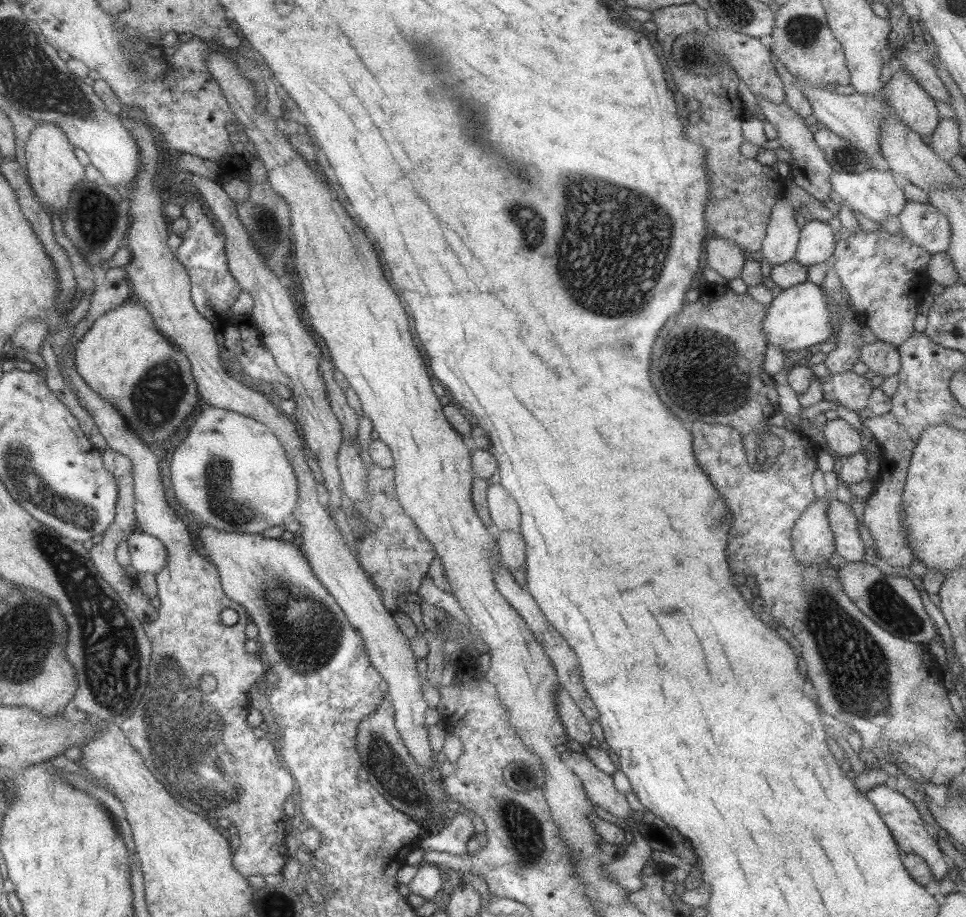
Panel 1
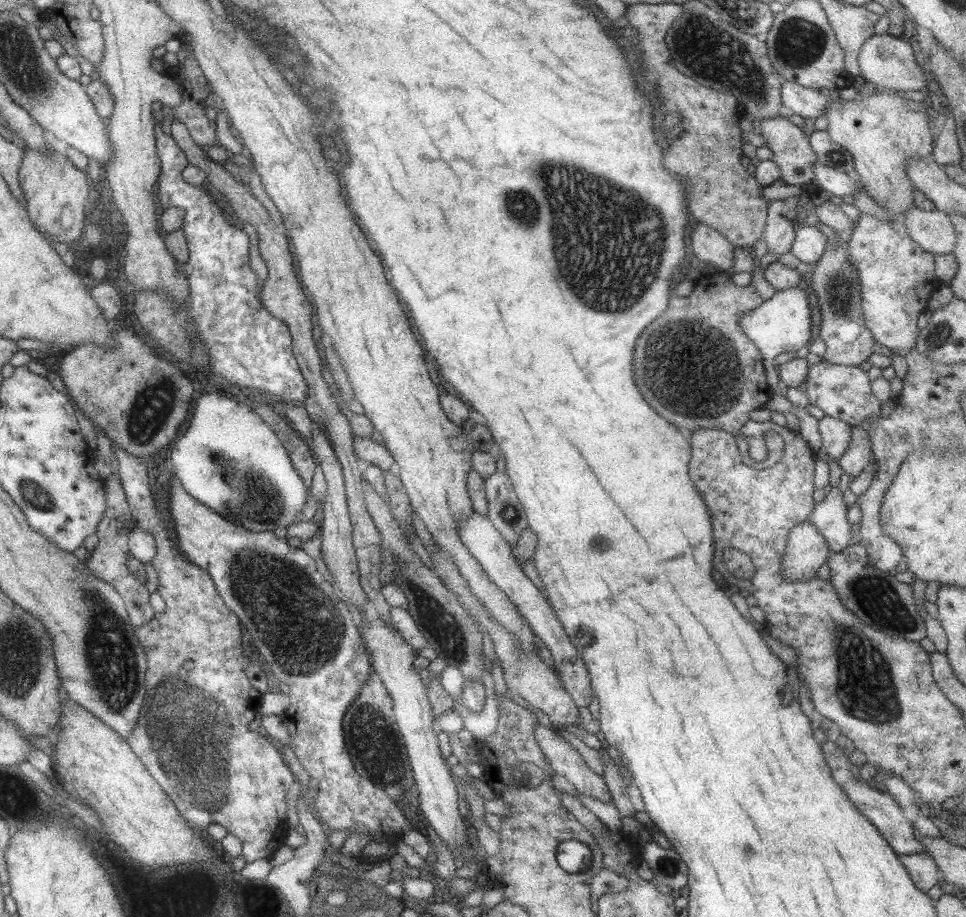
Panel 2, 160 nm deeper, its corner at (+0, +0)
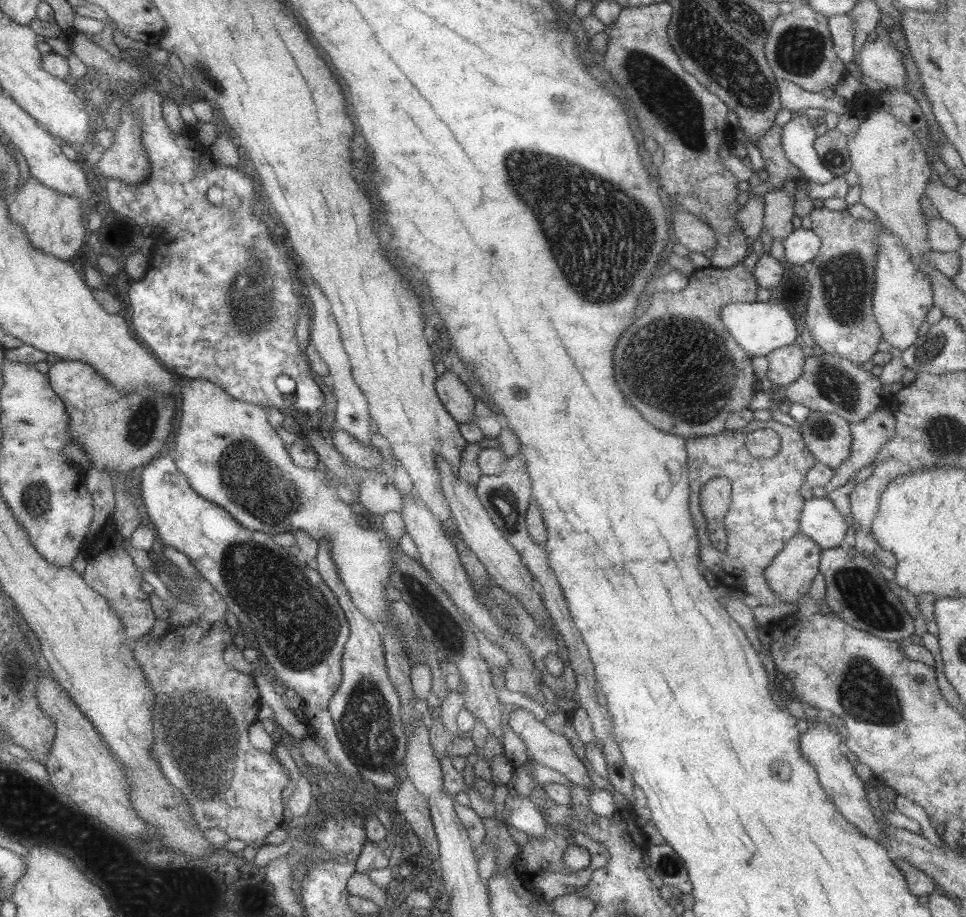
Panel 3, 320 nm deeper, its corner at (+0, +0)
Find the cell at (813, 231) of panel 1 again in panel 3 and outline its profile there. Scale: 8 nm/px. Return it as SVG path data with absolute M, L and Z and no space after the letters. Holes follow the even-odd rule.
M793 229L783 240L783 259L792 265L809 262L820 247L820 238L811 230Z

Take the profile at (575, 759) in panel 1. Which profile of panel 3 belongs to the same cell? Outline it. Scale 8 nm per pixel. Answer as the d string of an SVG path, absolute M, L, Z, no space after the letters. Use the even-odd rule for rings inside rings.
M520 707L508 713L507 724L513 731L513 734L516 734L524 742L530 759L533 759L543 766L547 766L547 768L551 768L551 770L556 770L559 774L568 778L573 785L579 785L585 789L590 785L587 769L575 754L568 738L545 728L543 722L533 717L533 713L527 712Z

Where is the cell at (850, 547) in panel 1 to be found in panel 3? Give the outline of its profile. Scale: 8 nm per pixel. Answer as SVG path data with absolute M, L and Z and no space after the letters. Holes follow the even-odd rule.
M826 496L804 500L798 523L797 533L812 540L821 549L839 547L848 526Z

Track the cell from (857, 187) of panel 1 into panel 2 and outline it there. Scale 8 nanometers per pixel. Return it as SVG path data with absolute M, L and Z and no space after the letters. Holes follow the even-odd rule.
M819 161L812 164L812 171L818 187L829 194L842 197L848 194L853 195L855 189L864 189L856 175L833 170Z

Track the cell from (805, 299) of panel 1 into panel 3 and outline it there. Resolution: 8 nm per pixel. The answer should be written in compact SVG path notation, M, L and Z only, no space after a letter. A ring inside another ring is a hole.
M732 302L720 308L719 316L725 331L735 339L749 359L765 357L773 350L781 349L781 346L793 344L797 334L800 333L796 330L791 312L781 308L779 304L770 302Z

